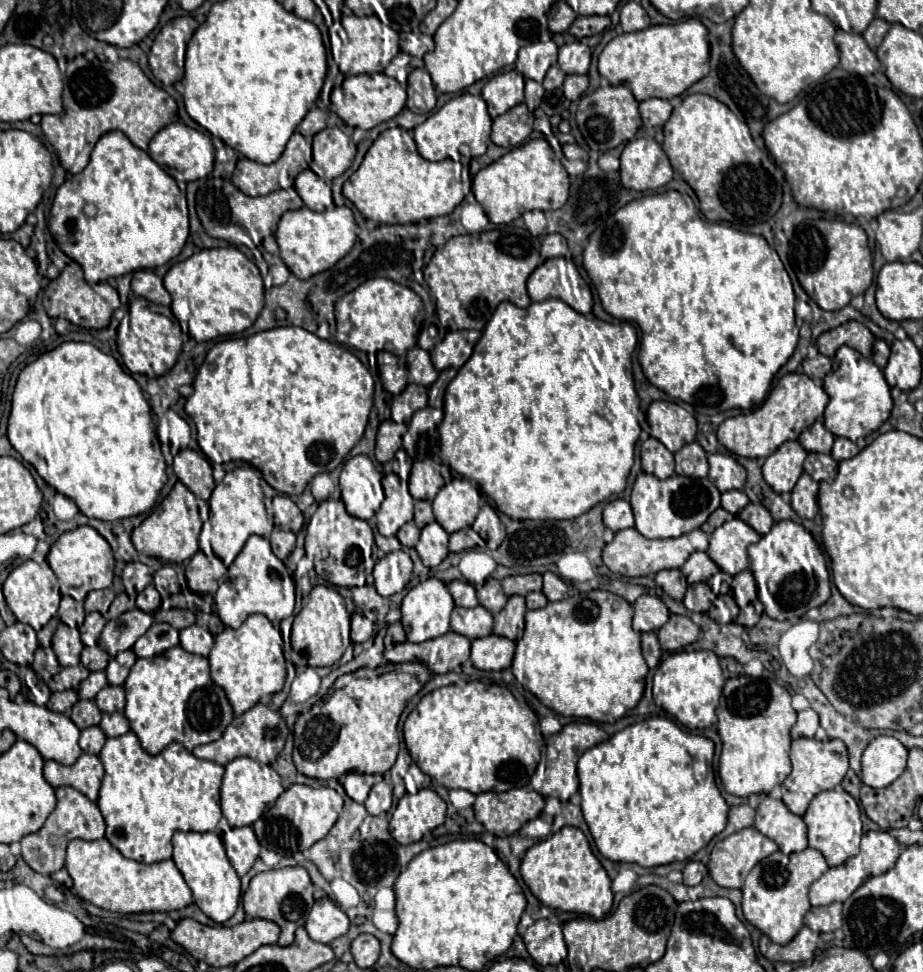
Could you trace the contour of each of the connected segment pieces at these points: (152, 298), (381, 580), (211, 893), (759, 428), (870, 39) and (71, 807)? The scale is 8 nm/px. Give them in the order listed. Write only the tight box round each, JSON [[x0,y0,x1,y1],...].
[[132,270,170,306],[374,550,412,596],[172,832,240,924],[718,374,828,458],[864,18,890,50],[20,786,106,876]]

